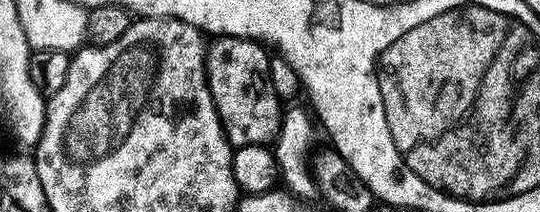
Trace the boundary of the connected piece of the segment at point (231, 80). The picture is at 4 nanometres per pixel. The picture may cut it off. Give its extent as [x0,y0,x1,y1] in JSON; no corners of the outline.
[204,36,282,147]

